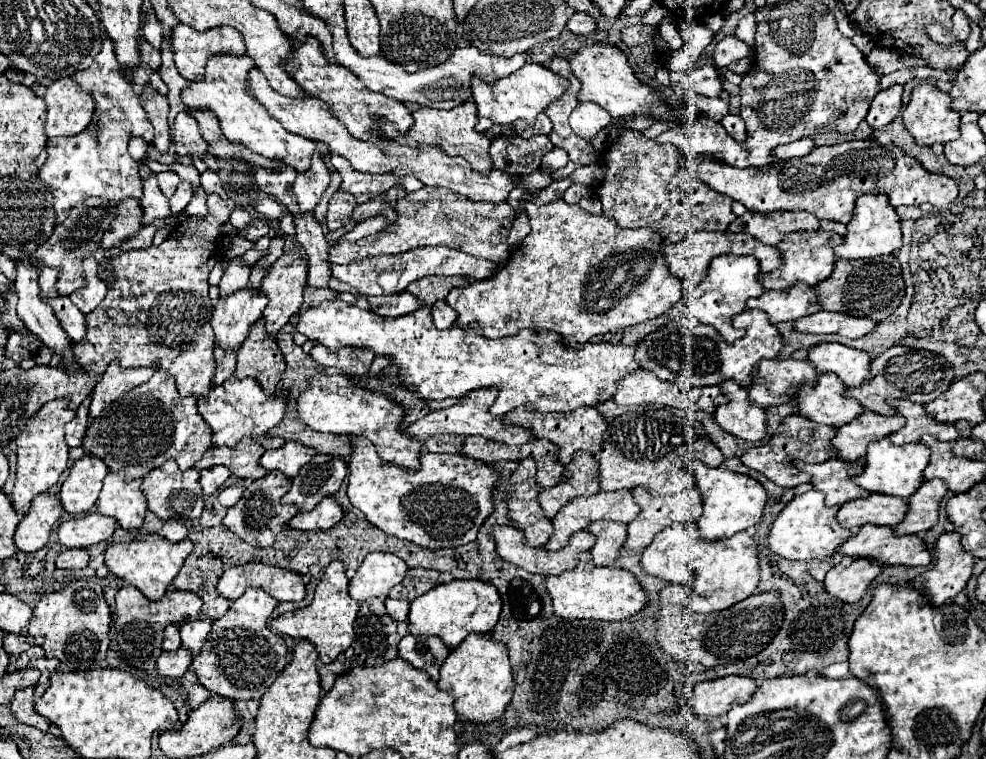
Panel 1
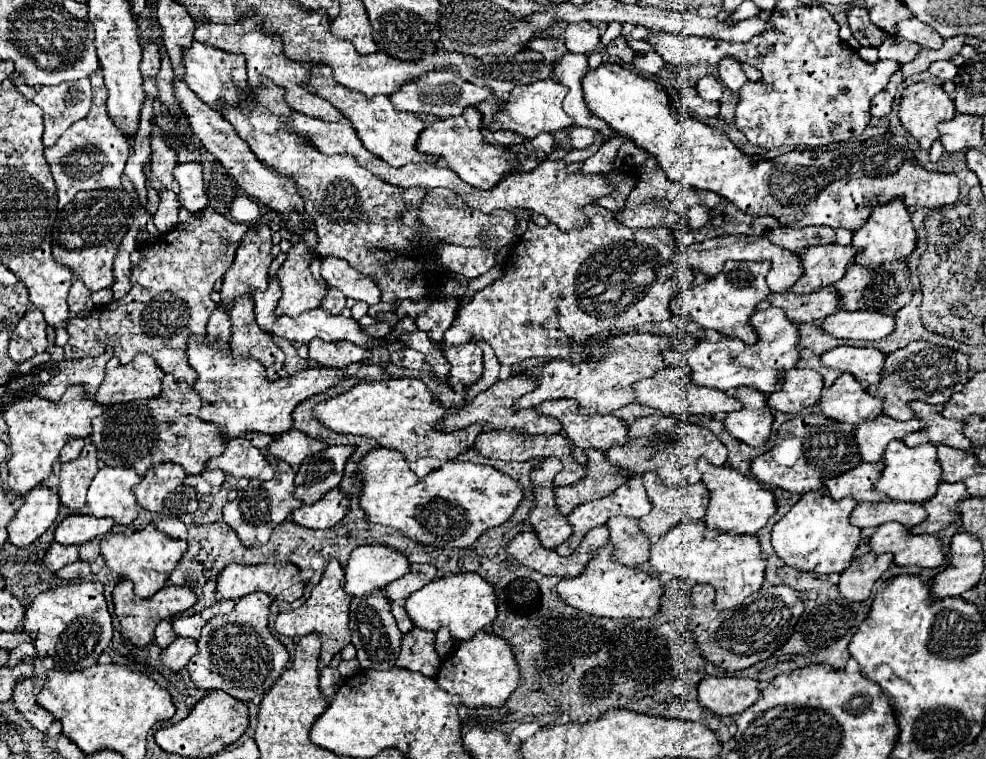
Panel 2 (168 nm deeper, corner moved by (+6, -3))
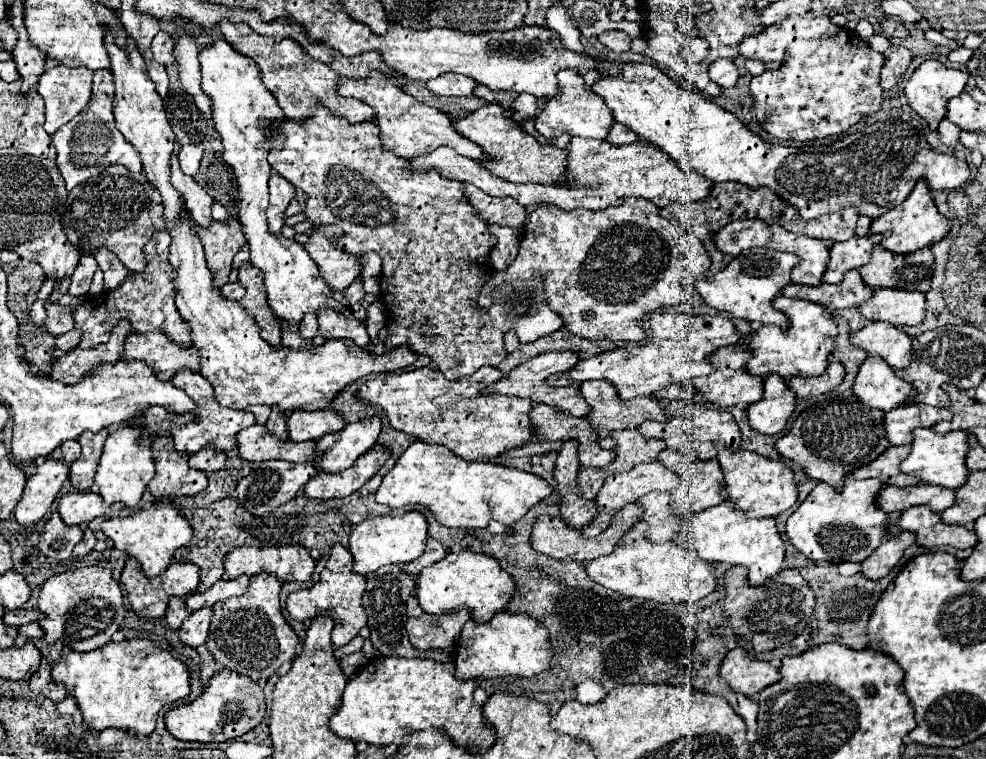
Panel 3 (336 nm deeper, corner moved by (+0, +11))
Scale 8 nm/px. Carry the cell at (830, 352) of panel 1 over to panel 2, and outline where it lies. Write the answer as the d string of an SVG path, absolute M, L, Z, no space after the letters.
M836 346L828 350L820 360L828 368L840 368L850 372L862 384L878 384L884 370L886 354L874 348L854 348L854 346Z

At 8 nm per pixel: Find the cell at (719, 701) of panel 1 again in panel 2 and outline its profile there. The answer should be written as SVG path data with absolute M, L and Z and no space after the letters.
M706 676L698 686L698 702L724 718L742 714L758 698L758 680L752 678Z

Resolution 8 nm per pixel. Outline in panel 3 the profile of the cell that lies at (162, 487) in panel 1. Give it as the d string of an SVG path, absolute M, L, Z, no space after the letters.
M170 436L152 440L152 458L156 466L156 476L148 484L152 496L196 496L208 486L206 474L188 466L188 454L176 452Z

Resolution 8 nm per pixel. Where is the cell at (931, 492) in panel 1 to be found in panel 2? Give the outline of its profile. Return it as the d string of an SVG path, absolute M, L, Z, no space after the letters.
M942 482L934 498L924 502L928 512L928 520L912 528L912 534L938 534L940 530L948 528L958 514L958 502L964 500L966 486L964 484L948 484Z

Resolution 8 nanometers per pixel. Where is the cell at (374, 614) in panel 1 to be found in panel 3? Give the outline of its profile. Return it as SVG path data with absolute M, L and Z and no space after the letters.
M382 566L378 572L366 576L366 592L362 596L362 606L368 614L368 628L370 628L370 640L374 648L382 656L399 656L404 658L429 658L438 662L446 663L453 661L454 653L451 648L446 650L420 651L415 649L408 634L404 630L406 624L406 598L414 590L414 578L406 576L400 566Z

